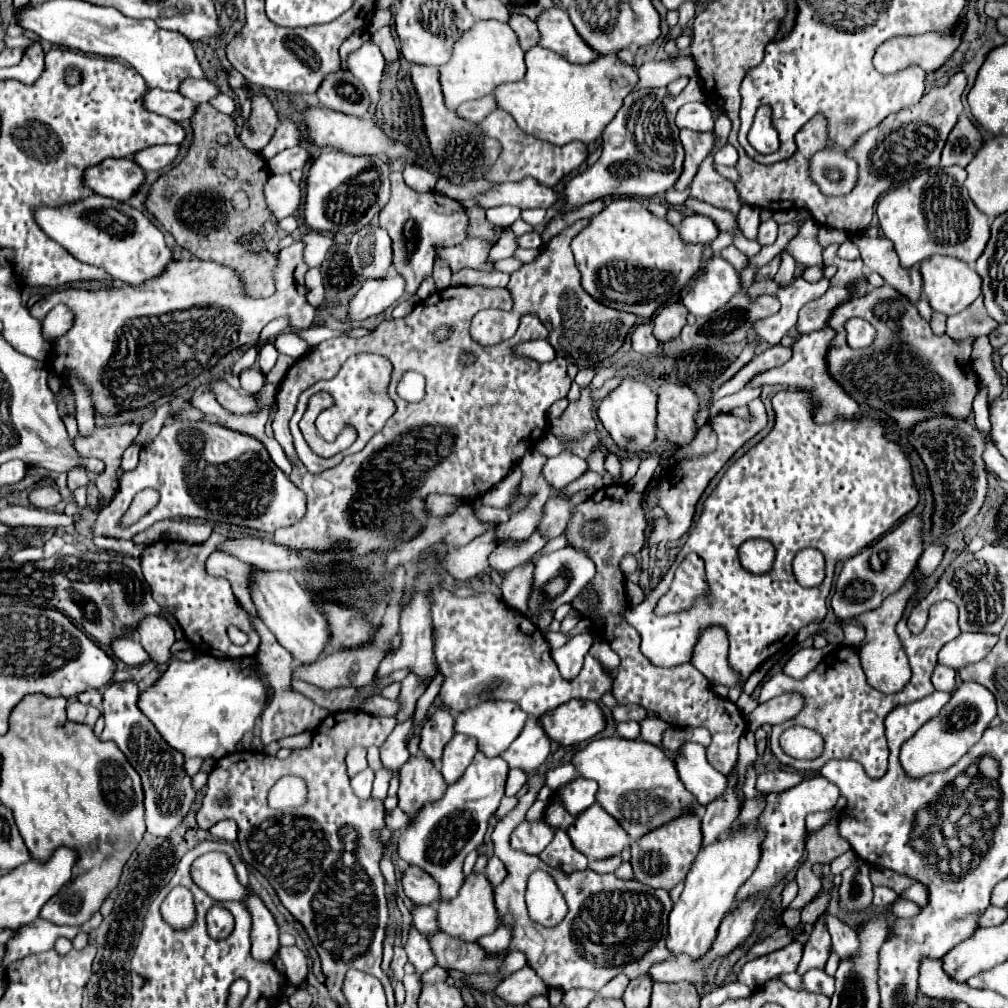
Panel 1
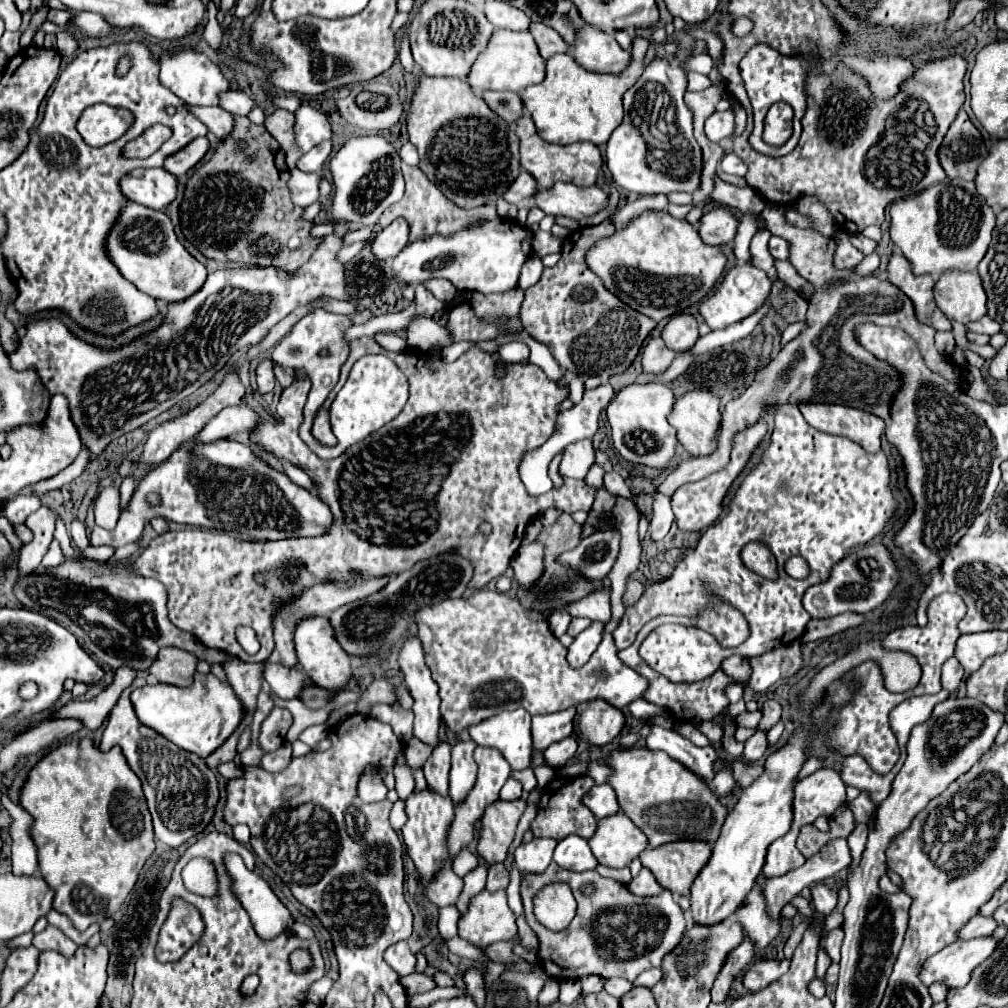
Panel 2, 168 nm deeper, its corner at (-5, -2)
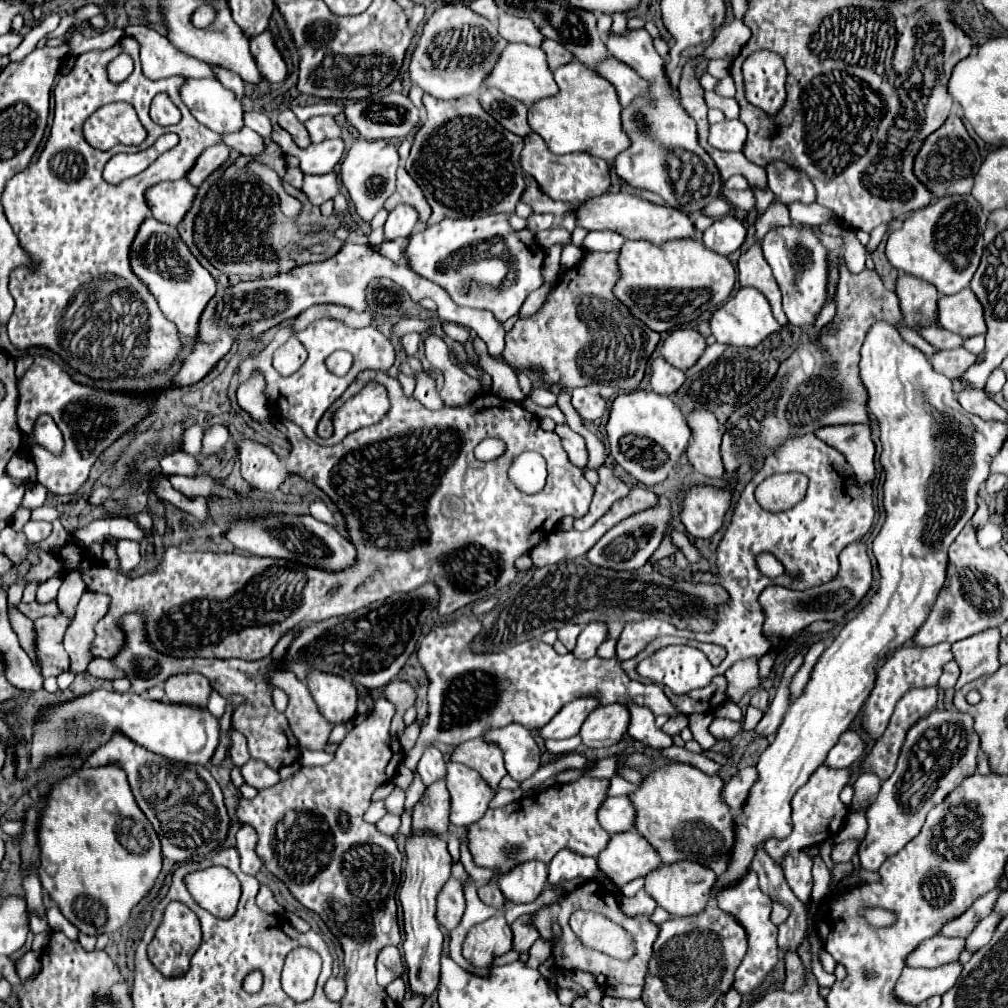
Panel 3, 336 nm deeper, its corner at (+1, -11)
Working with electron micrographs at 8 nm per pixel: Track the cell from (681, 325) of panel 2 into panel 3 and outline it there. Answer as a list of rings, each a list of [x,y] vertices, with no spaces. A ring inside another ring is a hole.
[[[675,329],[661,345],[661,355],[673,367],[685,371],[705,349],[705,339],[695,329]]]

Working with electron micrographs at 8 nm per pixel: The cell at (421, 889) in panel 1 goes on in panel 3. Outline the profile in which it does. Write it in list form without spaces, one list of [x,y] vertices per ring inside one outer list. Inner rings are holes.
[[[449,879],[445,883],[445,887],[441,889],[441,893],[437,895],[437,921],[453,931],[465,911],[465,897],[463,897],[463,887],[457,879]]]

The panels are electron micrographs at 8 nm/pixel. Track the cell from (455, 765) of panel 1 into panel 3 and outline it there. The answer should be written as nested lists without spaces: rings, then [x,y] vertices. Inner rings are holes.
[[[451,761],[447,763],[445,779],[451,793],[449,821],[457,827],[467,827],[479,821],[487,811],[491,797],[495,795],[489,785],[477,775],[477,771]]]

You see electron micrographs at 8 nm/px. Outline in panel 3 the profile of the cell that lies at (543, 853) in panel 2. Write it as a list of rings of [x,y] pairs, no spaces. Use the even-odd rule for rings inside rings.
[[[527,861],[499,877],[503,895],[513,903],[529,903],[539,897],[547,883],[547,865],[543,861]]]

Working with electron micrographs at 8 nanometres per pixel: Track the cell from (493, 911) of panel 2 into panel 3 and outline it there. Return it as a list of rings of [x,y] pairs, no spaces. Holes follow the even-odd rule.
[[[495,915],[469,929],[463,941],[463,957],[475,967],[491,967],[493,957],[511,951],[511,927],[503,915]]]

